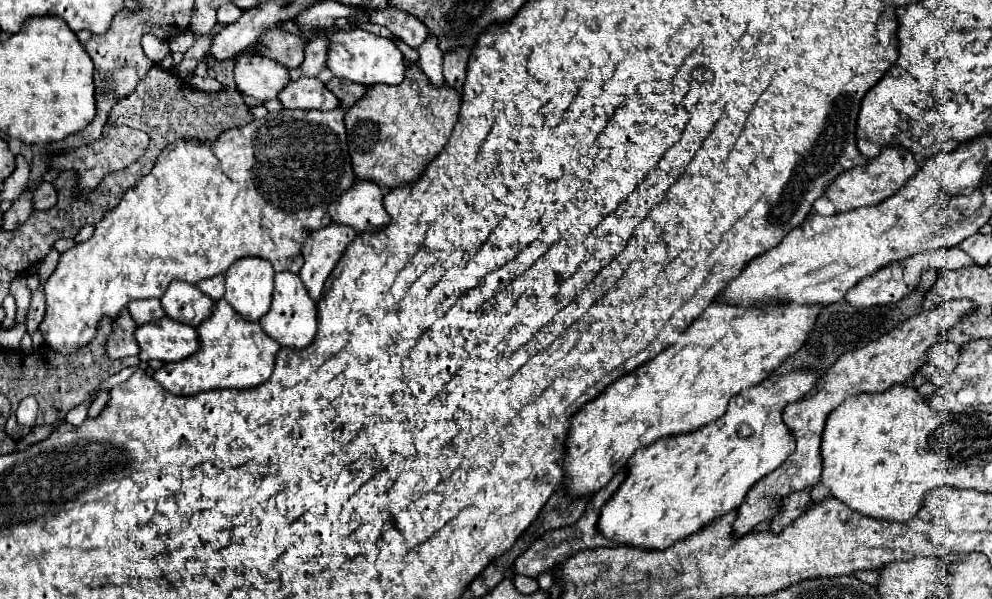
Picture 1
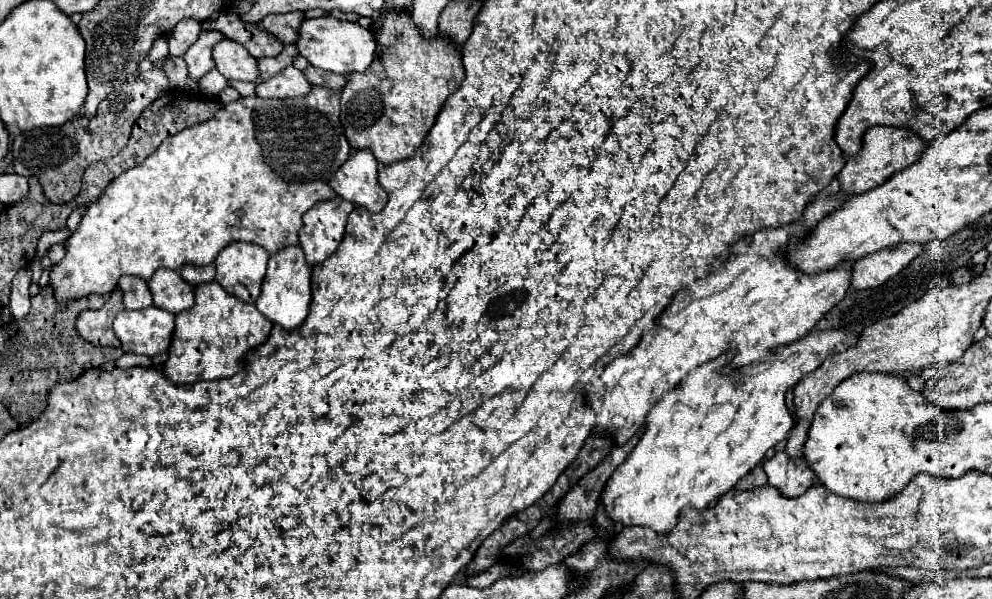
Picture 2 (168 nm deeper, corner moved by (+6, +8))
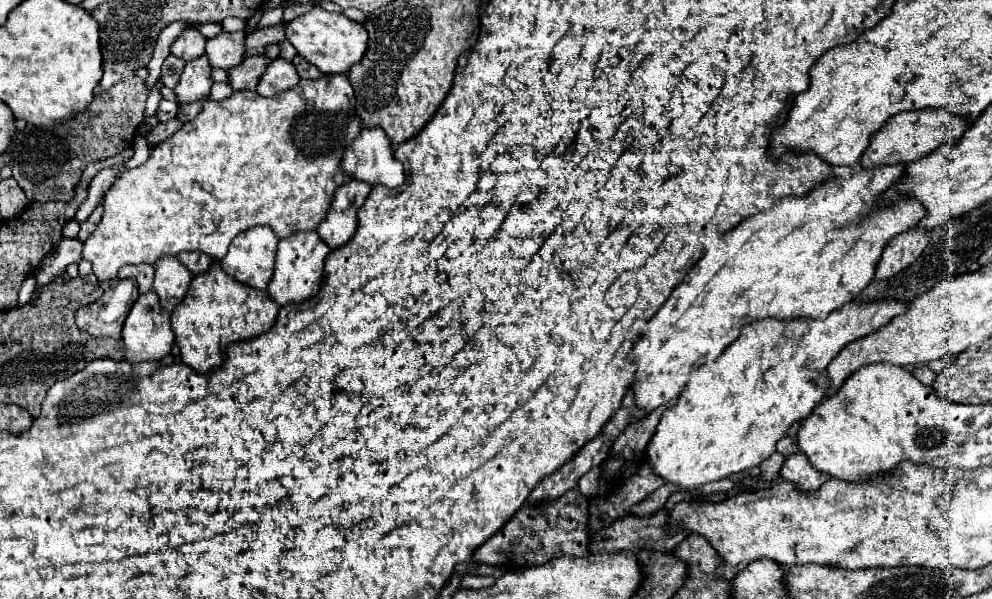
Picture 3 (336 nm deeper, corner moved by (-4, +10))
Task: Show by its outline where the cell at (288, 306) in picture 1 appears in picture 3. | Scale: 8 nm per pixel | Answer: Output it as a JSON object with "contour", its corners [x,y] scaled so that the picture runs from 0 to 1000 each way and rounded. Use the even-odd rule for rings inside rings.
{"contour":[[[302,387],[296,391],[288,401],[280,404],[280,421],[278,421],[278,444],[276,444],[276,461],[270,474],[270,491],[272,497],[280,508],[302,508],[306,501],[313,501],[319,494],[325,474],[327,461],[327,434],[331,427],[329,407],[321,401],[319,387]]]}

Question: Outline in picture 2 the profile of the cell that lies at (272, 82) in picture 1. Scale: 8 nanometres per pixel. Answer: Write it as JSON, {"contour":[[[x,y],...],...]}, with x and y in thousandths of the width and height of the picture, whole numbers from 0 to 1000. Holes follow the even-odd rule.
{"contour":[[[232,63],[222,67],[214,80],[214,100],[218,107],[218,117],[226,130],[236,130],[246,137],[256,137],[260,130],[258,97],[254,97],[250,83],[246,83],[242,73],[234,70]]]}

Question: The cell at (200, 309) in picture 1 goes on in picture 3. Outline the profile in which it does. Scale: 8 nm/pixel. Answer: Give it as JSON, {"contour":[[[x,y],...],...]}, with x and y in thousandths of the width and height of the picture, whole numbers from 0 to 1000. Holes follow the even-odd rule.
{"contour":[[[163,431],[155,447],[155,487],[161,497],[161,511],[169,521],[175,521],[192,481],[194,454],[177,431]]]}

